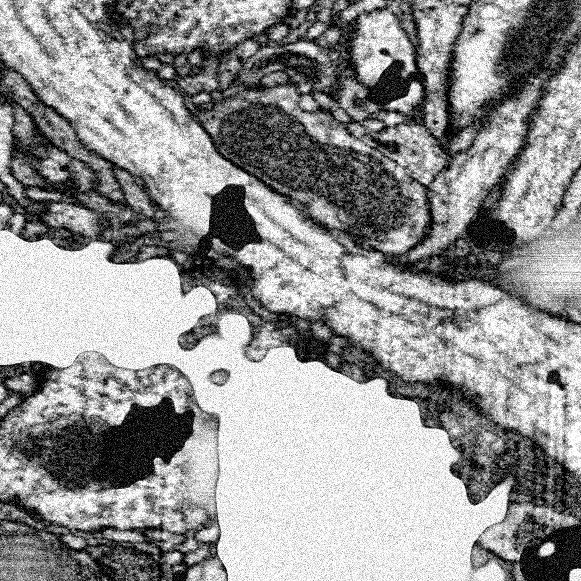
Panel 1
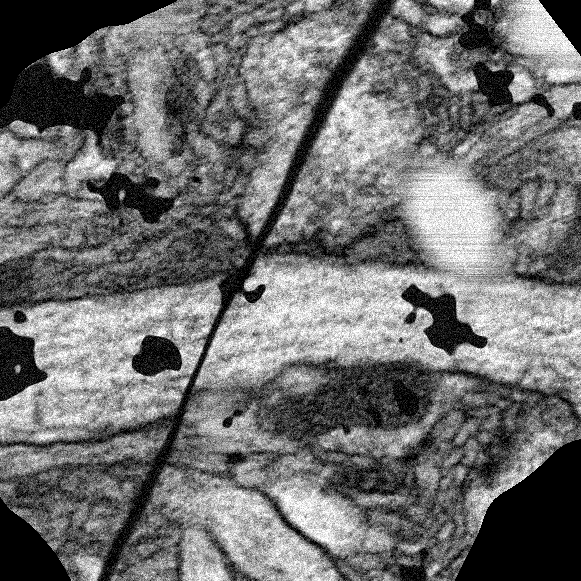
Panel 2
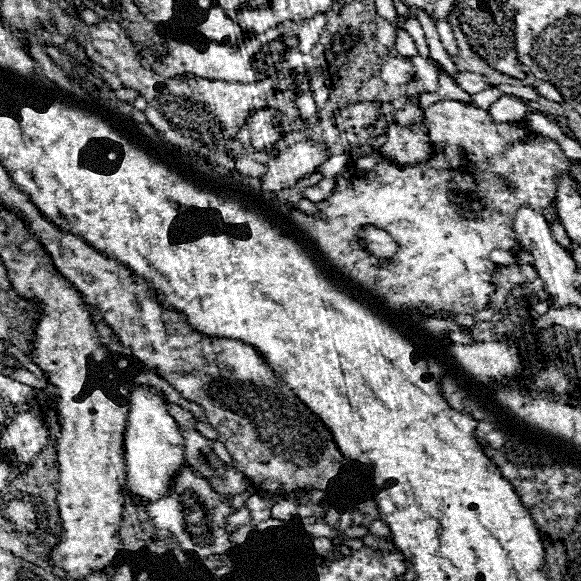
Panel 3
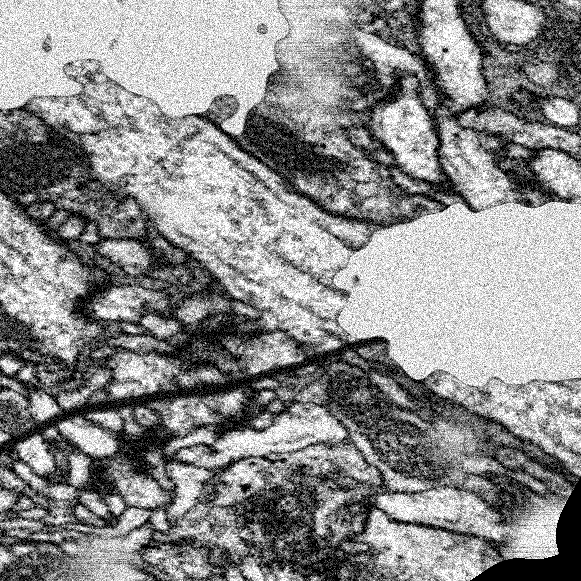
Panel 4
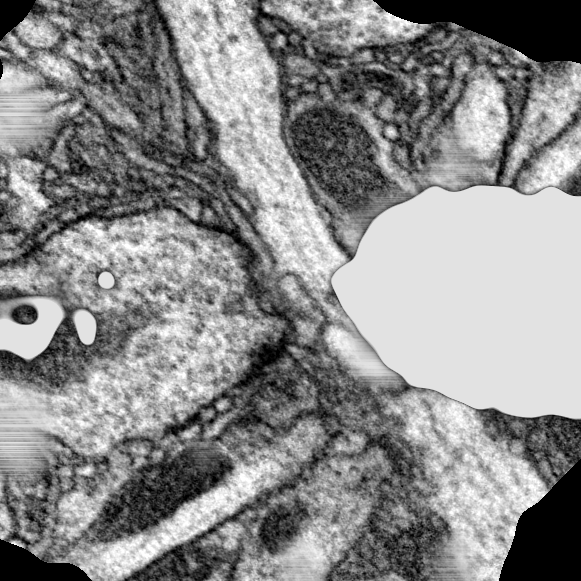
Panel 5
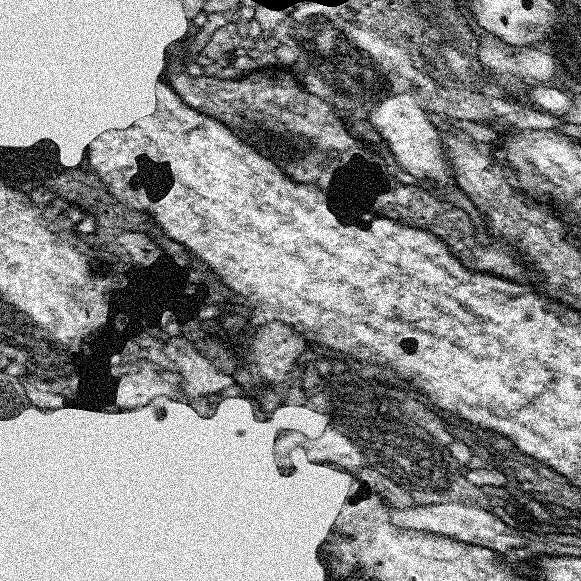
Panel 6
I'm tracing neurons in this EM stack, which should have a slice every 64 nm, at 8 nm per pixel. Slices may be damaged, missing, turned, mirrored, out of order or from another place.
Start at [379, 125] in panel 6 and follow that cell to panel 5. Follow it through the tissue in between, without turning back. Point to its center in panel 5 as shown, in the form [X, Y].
[482, 120]

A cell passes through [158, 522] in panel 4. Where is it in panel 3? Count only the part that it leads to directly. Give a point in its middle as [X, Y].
[439, 52]

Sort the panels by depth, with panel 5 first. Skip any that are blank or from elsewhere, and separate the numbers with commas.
5, 1, 2, 3, 4, 6

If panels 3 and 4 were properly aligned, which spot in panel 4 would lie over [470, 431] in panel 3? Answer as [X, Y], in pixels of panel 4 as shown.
[101, 168]

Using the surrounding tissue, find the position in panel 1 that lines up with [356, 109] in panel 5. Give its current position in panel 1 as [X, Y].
[266, 99]

